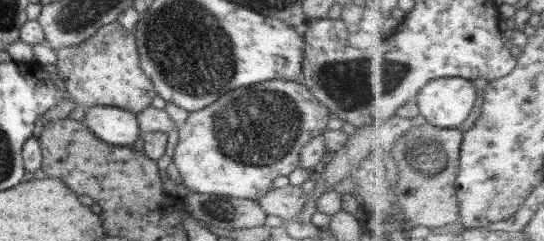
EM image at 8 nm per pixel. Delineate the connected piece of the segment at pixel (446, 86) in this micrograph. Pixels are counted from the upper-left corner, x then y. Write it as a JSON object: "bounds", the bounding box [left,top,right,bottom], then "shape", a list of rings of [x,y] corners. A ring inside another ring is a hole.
{"bounds":[416,79,478,129],"shape":[[[434,79],[421,90],[416,100],[427,123],[446,129],[460,129],[477,104],[478,89],[470,79]]]}

